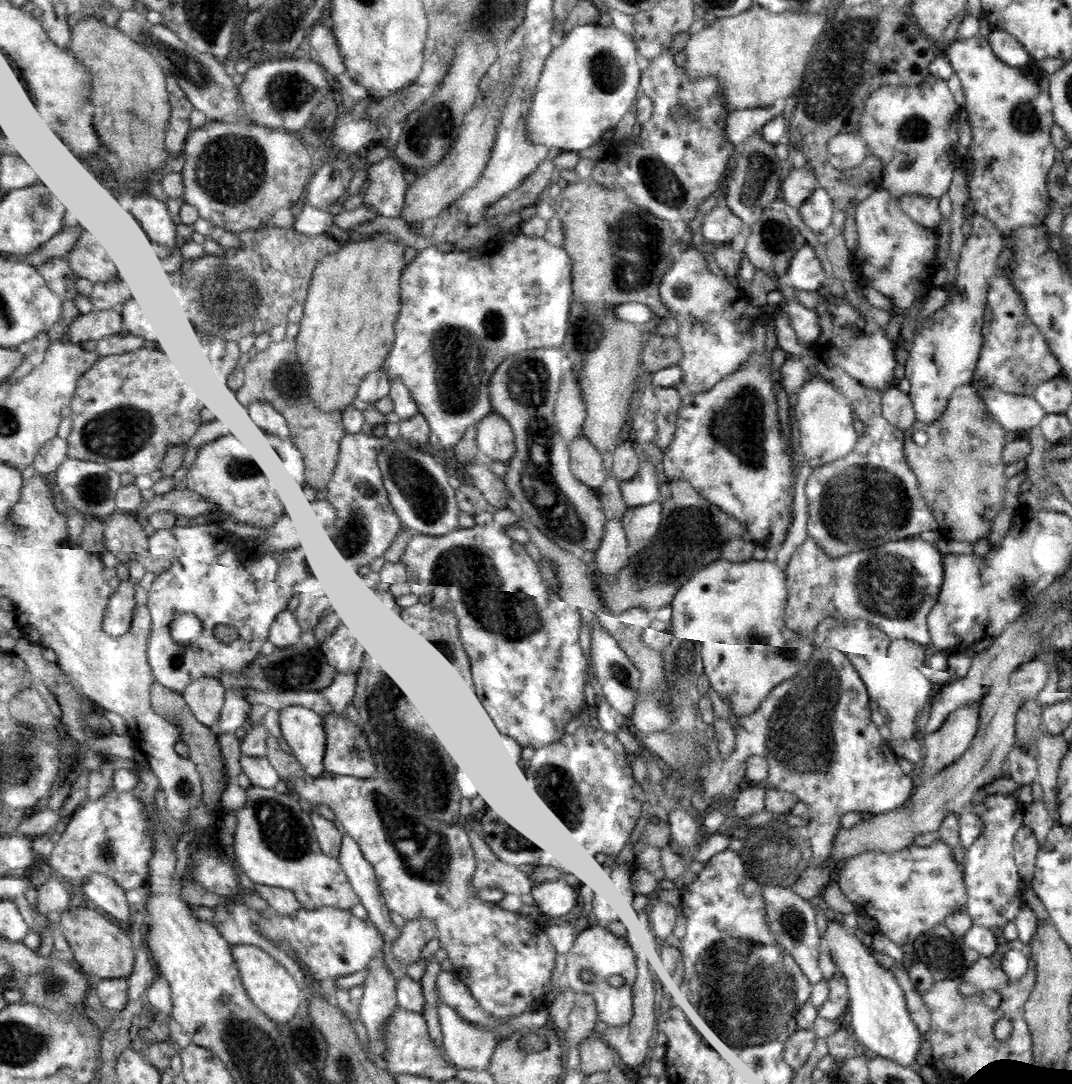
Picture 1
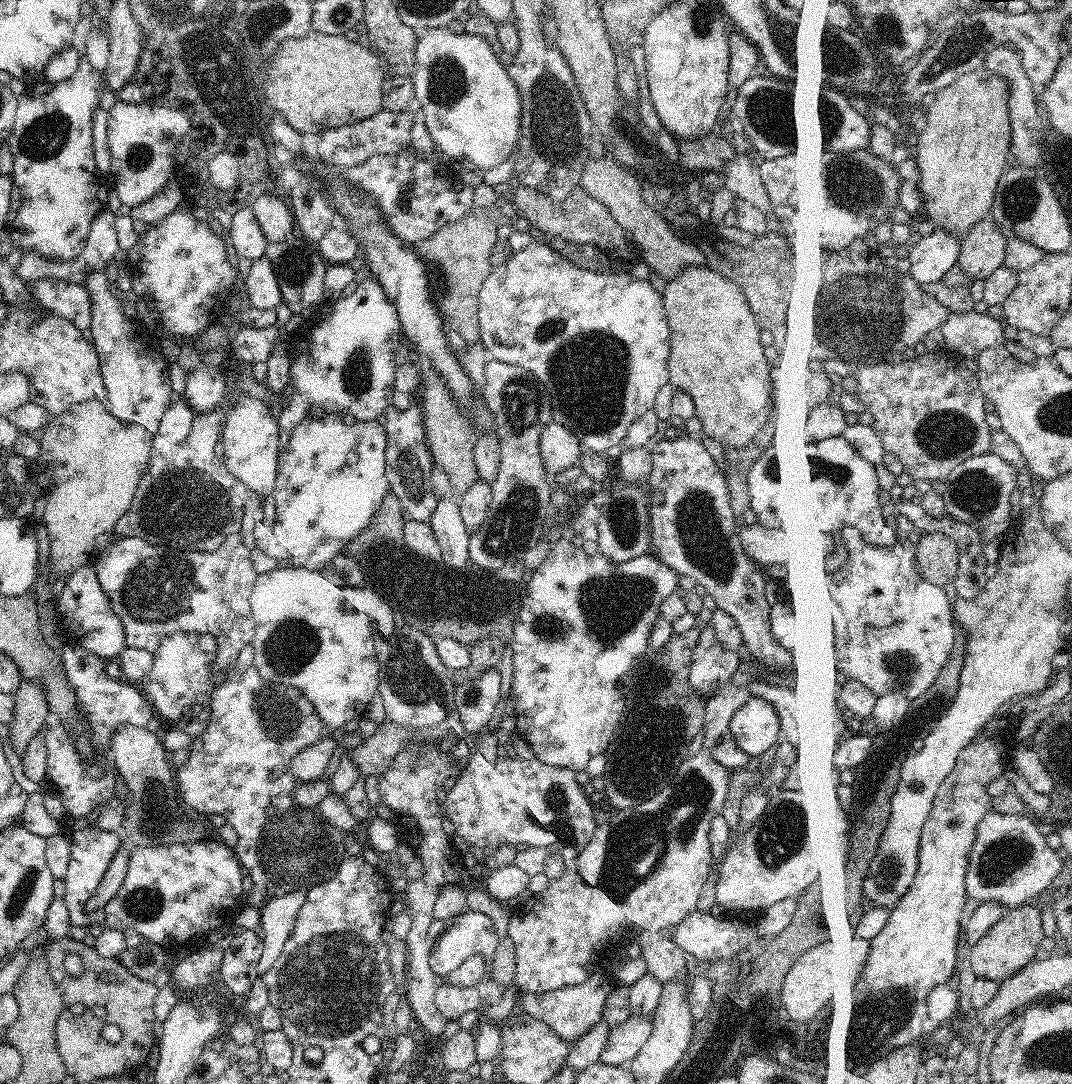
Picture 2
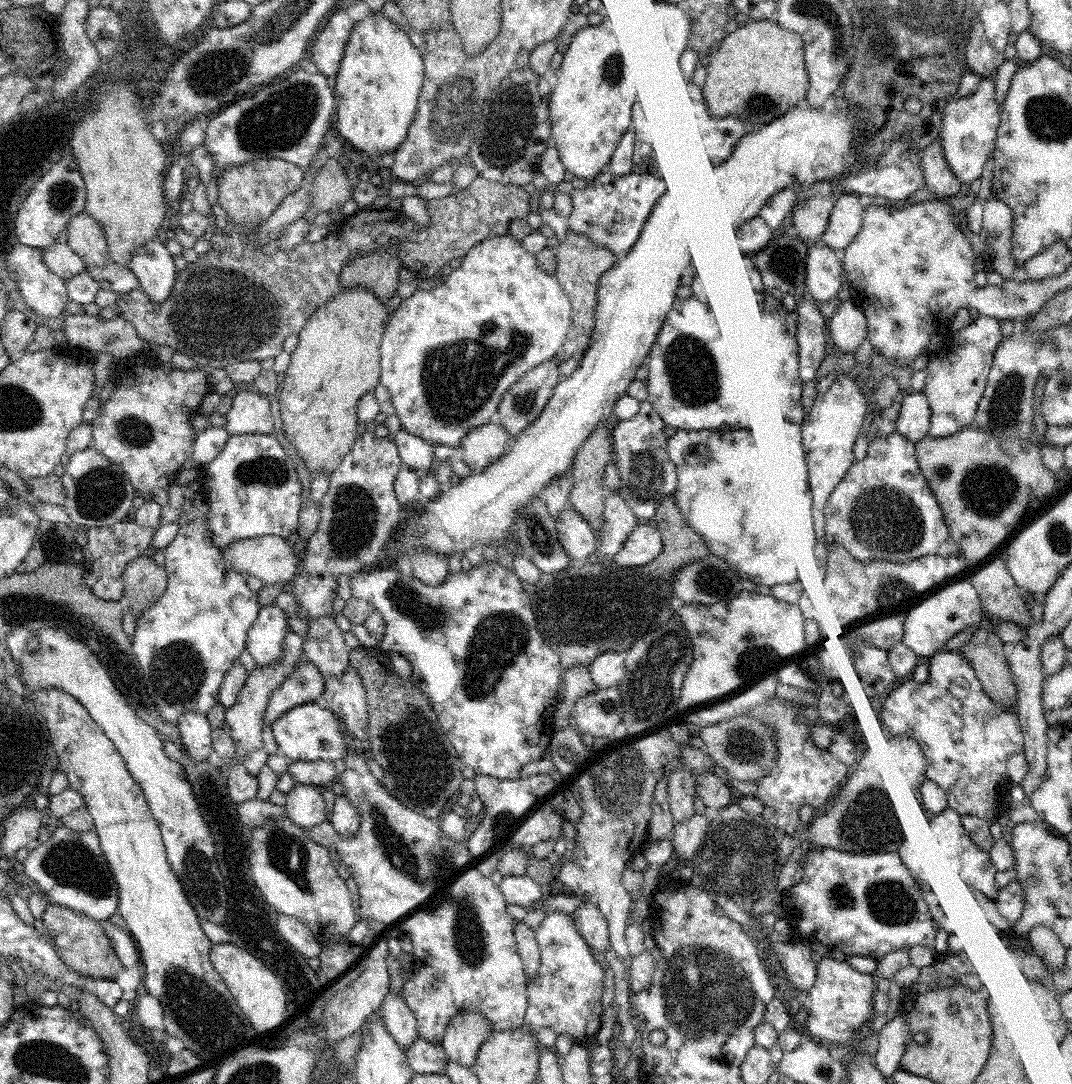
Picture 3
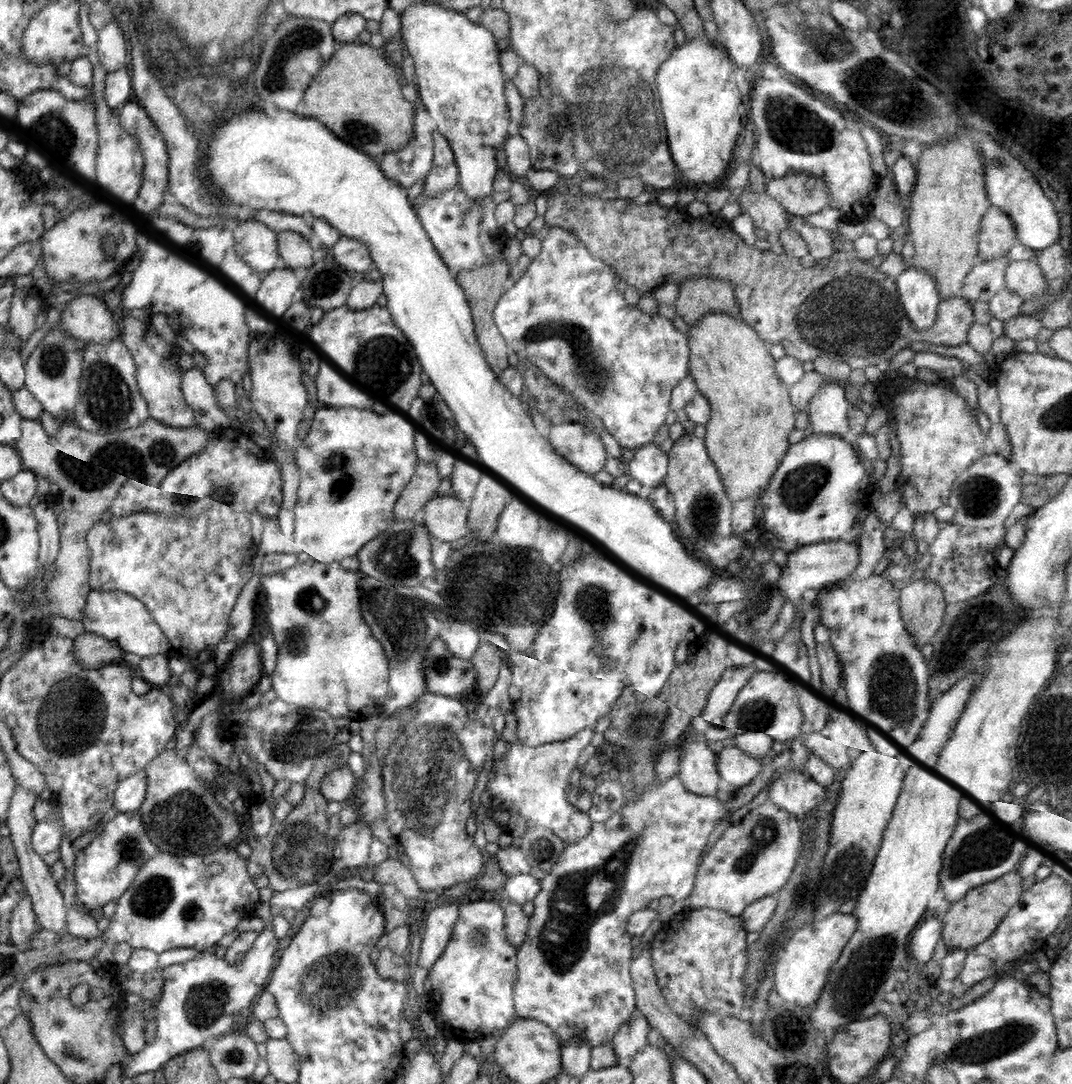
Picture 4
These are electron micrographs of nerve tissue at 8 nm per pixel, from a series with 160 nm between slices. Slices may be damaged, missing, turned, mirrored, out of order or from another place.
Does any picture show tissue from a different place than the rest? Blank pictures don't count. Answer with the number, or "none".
none

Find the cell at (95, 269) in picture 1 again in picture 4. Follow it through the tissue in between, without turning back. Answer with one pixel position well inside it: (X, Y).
(995, 235)

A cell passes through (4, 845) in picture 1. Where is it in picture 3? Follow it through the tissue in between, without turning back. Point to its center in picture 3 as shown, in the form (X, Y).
(23, 829)

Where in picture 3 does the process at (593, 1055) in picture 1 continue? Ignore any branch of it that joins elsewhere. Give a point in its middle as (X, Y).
(575, 1067)

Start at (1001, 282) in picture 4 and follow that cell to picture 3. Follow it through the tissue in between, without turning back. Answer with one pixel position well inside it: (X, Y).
(120, 281)

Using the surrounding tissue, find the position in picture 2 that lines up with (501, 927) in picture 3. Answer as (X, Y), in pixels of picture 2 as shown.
(532, 920)

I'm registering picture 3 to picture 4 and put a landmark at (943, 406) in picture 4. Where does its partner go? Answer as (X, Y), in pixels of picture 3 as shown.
(134, 400)

